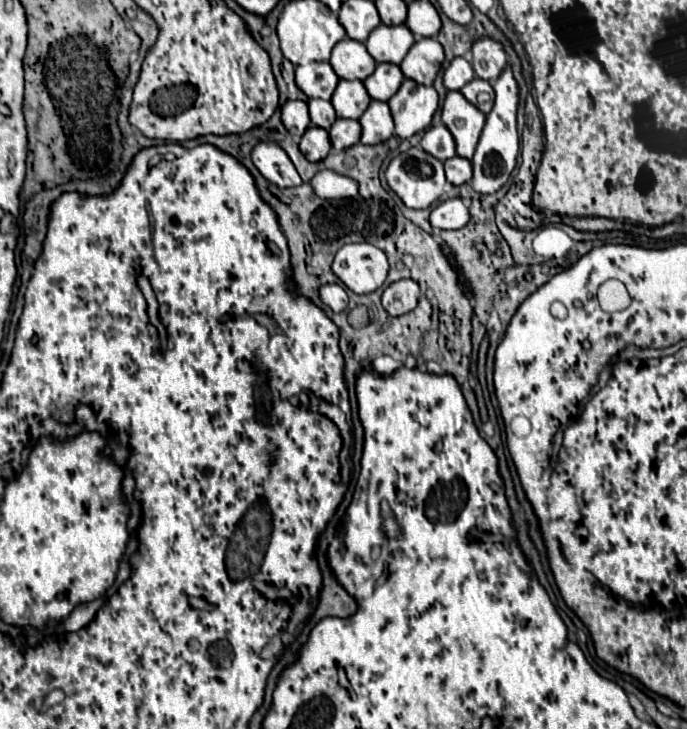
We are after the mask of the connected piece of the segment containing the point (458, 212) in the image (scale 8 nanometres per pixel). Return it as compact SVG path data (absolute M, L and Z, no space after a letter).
M460 197L438 203L430 213L430 223L436 229L460 229L468 221L470 221L470 213Z

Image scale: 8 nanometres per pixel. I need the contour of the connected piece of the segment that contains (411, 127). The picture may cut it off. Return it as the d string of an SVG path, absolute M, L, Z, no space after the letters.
M404 79L388 105L396 123L396 135L400 139L408 139L430 125L438 109L438 93L434 87Z

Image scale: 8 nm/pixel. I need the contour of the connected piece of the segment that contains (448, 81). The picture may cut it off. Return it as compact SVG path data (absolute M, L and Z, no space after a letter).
M456 57L444 71L444 85L450 91L460 91L472 79L474 79L474 69L464 57Z

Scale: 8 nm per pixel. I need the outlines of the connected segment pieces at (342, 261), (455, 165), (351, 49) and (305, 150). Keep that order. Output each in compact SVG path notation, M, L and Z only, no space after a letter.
M350 243L338 249L332 271L350 291L364 295L376 291L384 283L388 259L370 243Z
M452 157L444 163L444 169L446 169L446 179L452 183L452 185L464 185L472 179L472 163L464 157Z
M344 37L342 41L336 43L336 47L332 49L330 65L340 79L360 79L360 81L364 81L376 69L376 61L368 53L366 45L350 37Z
M316 125L308 127L304 139L300 141L300 151L308 161L322 161L330 153L330 137L326 129L318 129Z

